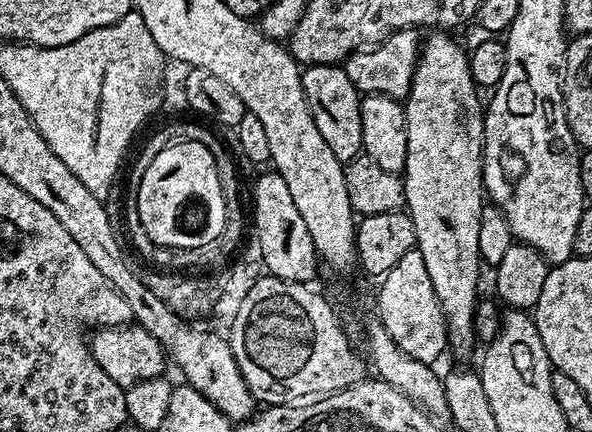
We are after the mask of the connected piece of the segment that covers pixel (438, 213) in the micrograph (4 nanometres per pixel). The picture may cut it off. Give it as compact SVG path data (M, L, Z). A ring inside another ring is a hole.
M432 33L423 40L420 49L420 60L416 63L416 72L412 78L412 88L408 91L406 106L404 109L404 120L408 126L408 152L406 153L406 165L402 172L404 180L404 202L406 213L412 219L414 233L416 234L415 250L422 253L422 261L426 261L426 273L430 275L430 285L434 287L436 294L436 304L440 307L443 326L446 328L447 342L456 351L468 351L474 344L474 320L478 315L476 309L476 286L480 283L480 267L482 260L477 245L477 235L480 232L480 220L482 218L482 206L480 207L480 195L482 199L482 140L484 138L484 116L482 114L482 103L476 100L478 88L472 81L468 55L463 51L448 33Z

